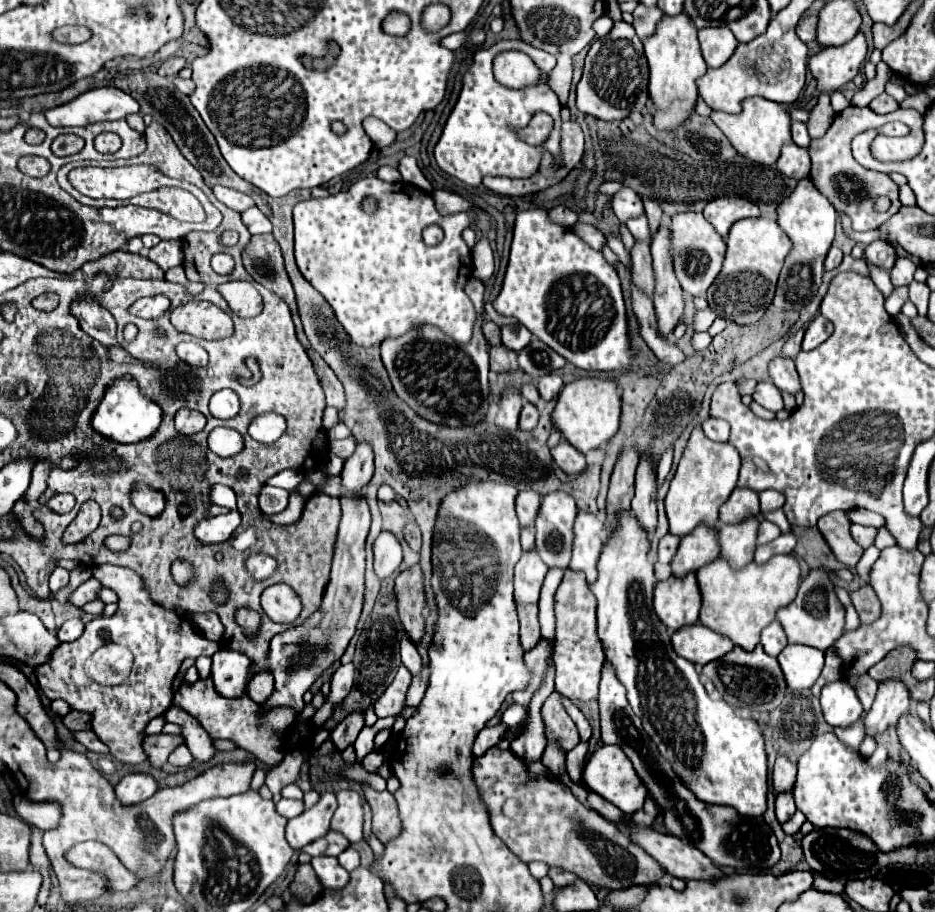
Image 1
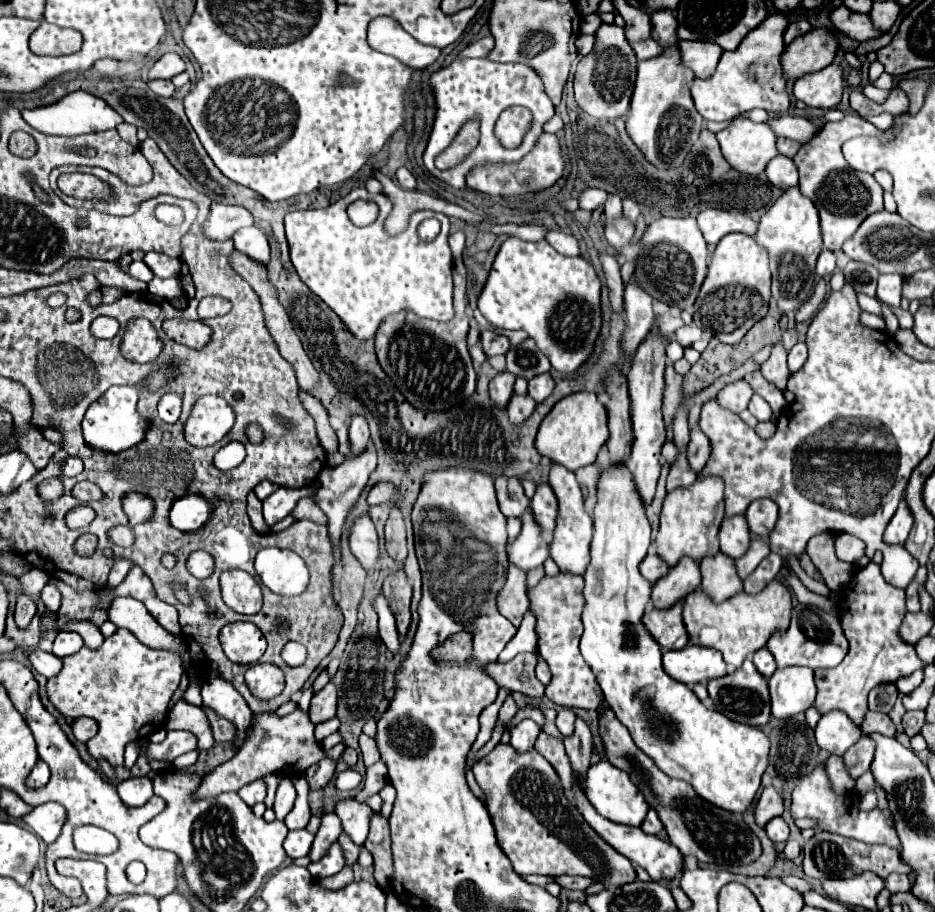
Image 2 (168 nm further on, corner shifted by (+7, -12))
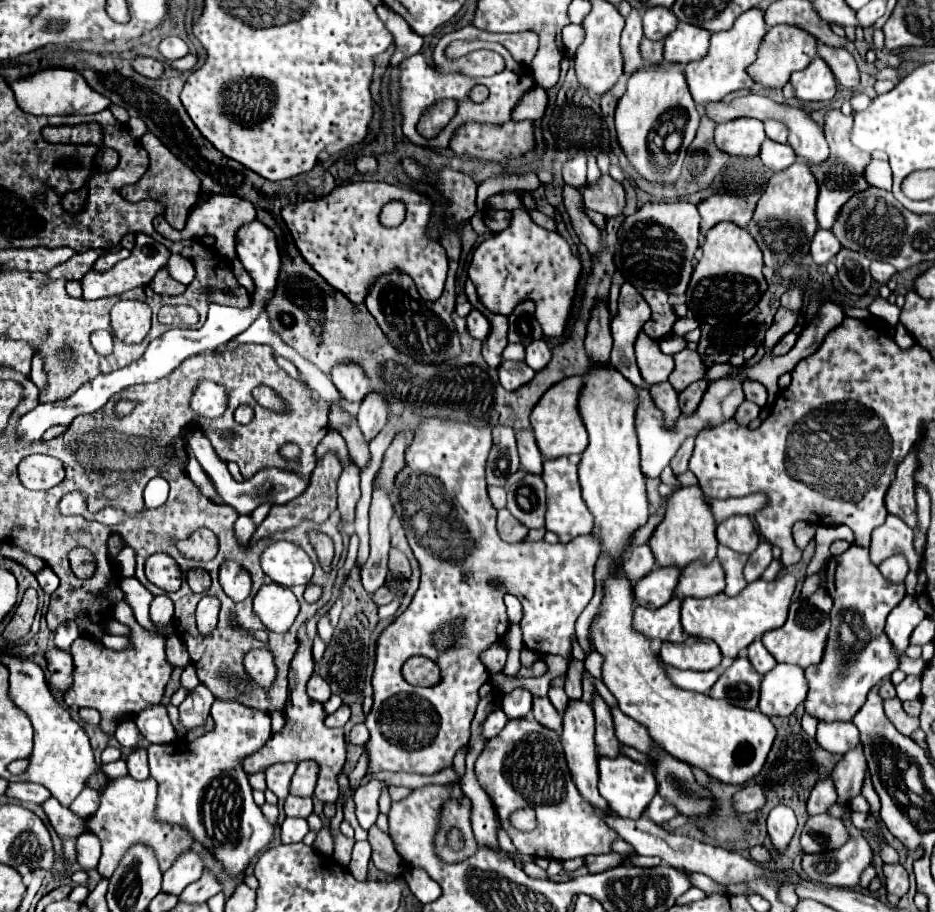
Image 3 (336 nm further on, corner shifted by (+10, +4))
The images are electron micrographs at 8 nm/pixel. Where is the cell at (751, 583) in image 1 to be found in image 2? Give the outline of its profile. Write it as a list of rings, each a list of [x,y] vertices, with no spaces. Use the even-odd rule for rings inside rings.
[[[772,580],[758,594],[740,592],[720,604],[714,604],[702,590],[694,590],[684,598],[684,626],[690,642],[696,646],[718,650],[724,662],[732,668],[740,668],[740,664],[750,654],[764,648],[772,632],[786,632],[790,624],[790,614],[792,596],[780,580]]]

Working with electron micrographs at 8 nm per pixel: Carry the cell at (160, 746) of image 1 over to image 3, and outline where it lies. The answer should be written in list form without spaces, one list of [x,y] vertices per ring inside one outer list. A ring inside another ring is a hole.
[[[199,684],[195,690],[179,706],[179,722],[189,732],[197,726],[203,726],[205,718],[209,716],[209,708],[213,704],[213,694],[205,684]]]

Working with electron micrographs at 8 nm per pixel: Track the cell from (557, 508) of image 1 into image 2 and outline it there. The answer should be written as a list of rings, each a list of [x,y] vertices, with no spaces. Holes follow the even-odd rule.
[[[540,482],[536,486],[536,492],[534,492],[534,498],[532,498],[530,508],[534,510],[536,520],[544,528],[546,536],[550,536],[554,532],[554,526],[556,526],[558,504],[556,504],[556,496],[554,496],[552,488],[546,482]]]

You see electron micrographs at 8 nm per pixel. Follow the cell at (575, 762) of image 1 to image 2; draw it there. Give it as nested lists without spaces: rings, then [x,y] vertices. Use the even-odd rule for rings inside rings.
[[[578,718],[576,720],[576,730],[572,738],[564,738],[564,746],[566,746],[566,754],[572,762],[572,770],[580,772],[580,776],[586,772],[586,768],[590,766],[590,758],[592,758],[592,734],[588,724]]]

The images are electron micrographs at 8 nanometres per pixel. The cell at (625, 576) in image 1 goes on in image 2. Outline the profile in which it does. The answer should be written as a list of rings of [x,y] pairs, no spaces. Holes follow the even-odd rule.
[[[624,462],[602,470],[596,488],[596,504],[594,504],[592,520],[594,520],[594,538],[590,548],[592,560],[584,574],[586,606],[582,612],[584,636],[580,640],[580,652],[586,664],[596,674],[596,680],[602,688],[608,706],[612,708],[616,718],[630,730],[634,744],[640,746],[642,752],[646,752],[660,766],[660,770],[664,770],[672,778],[692,784],[694,790],[714,806],[742,814],[752,804],[760,788],[762,774],[768,768],[770,740],[760,728],[734,722],[716,710],[708,710],[686,684],[672,680],[664,672],[660,664],[660,656],[662,656],[660,646],[654,642],[654,638],[646,632],[642,624],[642,614],[646,604],[650,602],[652,584],[640,574],[638,566],[648,552],[652,528],[646,516],[644,500]]]

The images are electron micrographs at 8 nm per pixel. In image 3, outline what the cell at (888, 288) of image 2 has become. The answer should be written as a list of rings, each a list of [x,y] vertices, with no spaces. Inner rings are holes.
[[[873,262],[871,264],[871,276],[879,282],[879,284],[887,284],[889,278],[895,274],[897,270],[891,266],[891,264],[885,264],[885,262]]]

